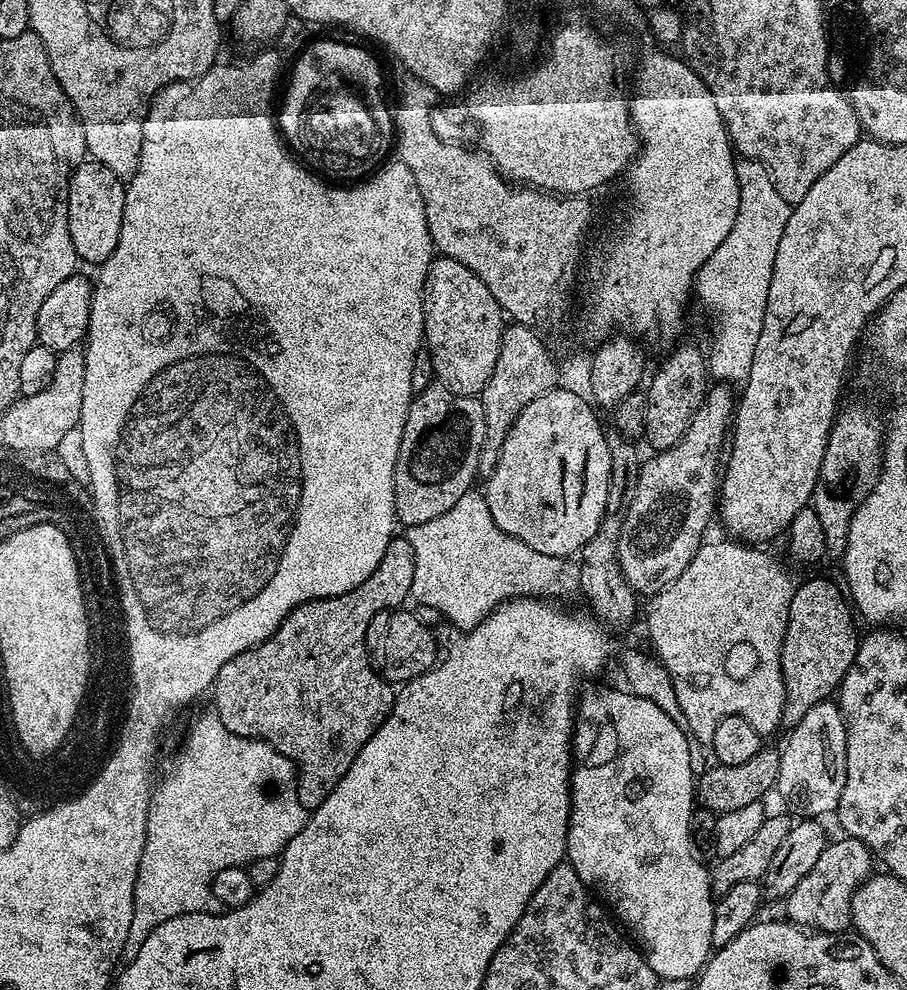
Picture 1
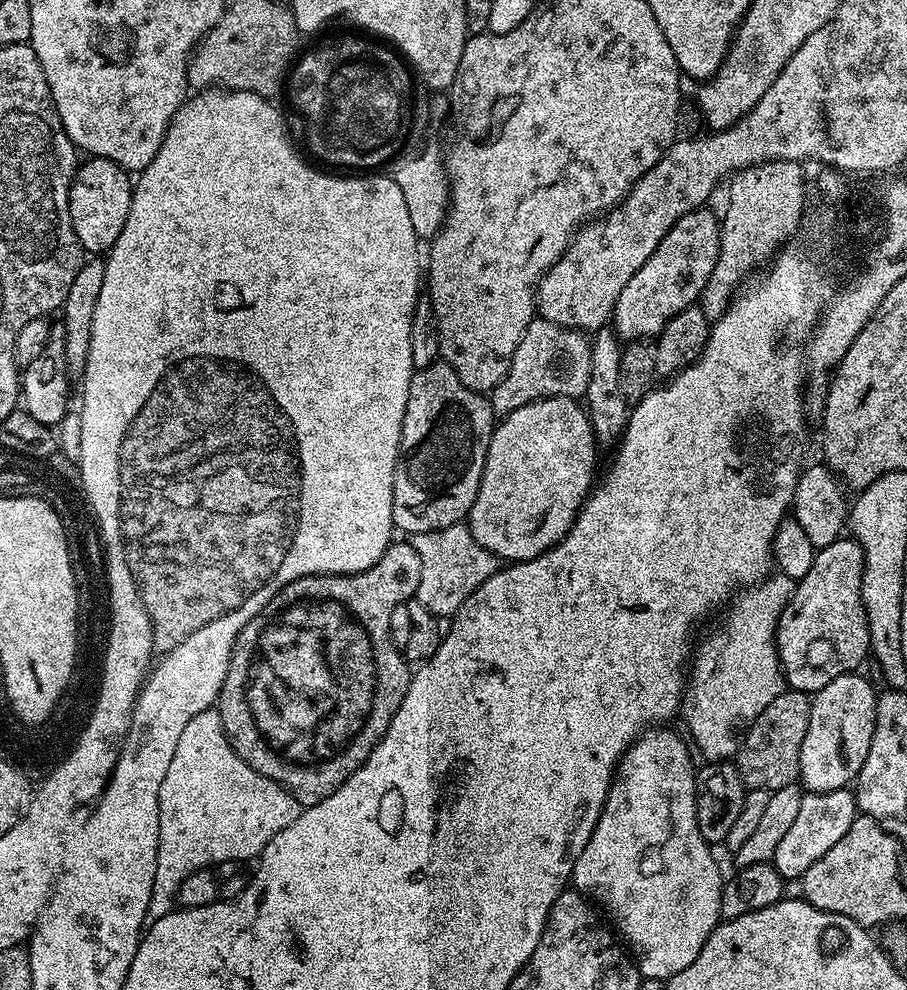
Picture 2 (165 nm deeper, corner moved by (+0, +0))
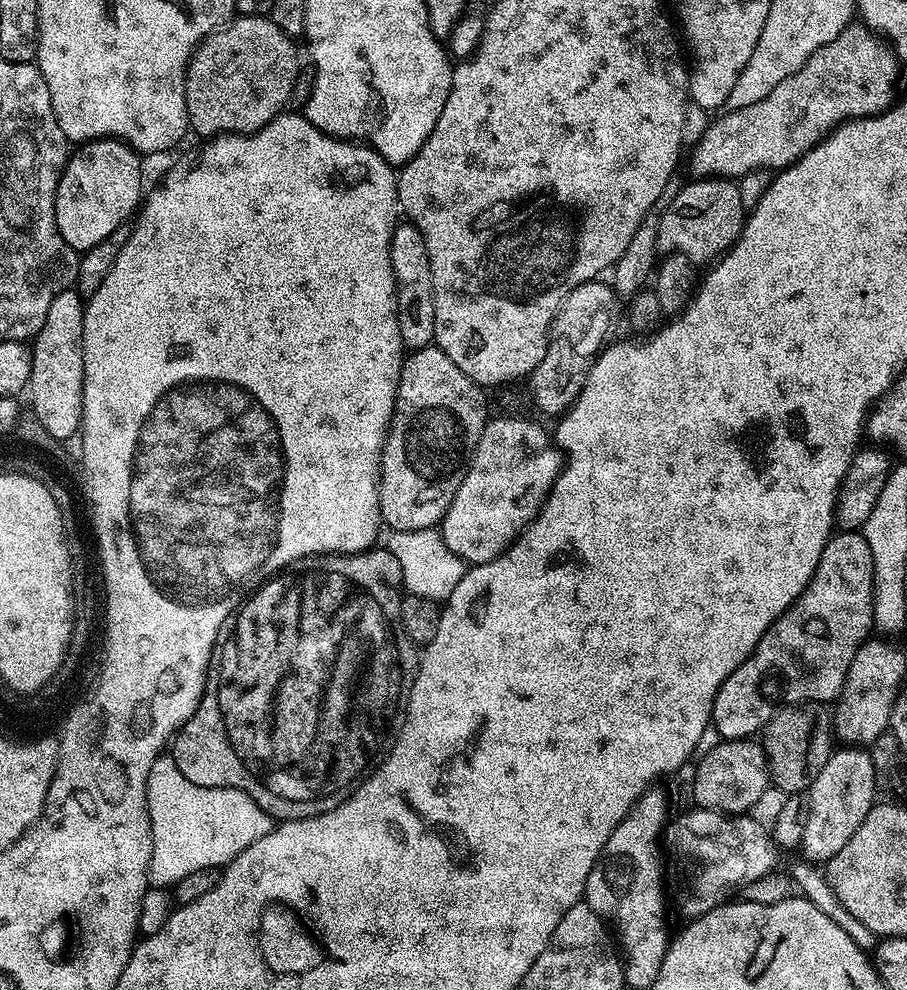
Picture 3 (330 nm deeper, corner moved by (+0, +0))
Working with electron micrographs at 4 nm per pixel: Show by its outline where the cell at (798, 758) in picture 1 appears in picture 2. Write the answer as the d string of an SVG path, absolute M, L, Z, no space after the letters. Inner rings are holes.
M844 672L838 678L826 682L811 697L812 705L810 706L810 726L806 726L806 738L802 738L802 754L800 755L800 774L799 783L803 785L808 792L829 792L839 788L848 788L855 781L857 774L862 770L862 762L866 762L866 754L870 754L870 738L874 738L874 726L876 725L876 697L877 689L872 689L872 684L866 677L860 676L856 672Z

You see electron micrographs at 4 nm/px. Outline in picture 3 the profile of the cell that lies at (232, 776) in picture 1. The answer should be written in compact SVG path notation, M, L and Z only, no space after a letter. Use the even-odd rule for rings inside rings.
M162 754L150 766L146 798L152 827L148 882L153 888L171 889L194 870L229 864L274 826L272 817L250 794L237 788L198 786L178 770L170 754Z

